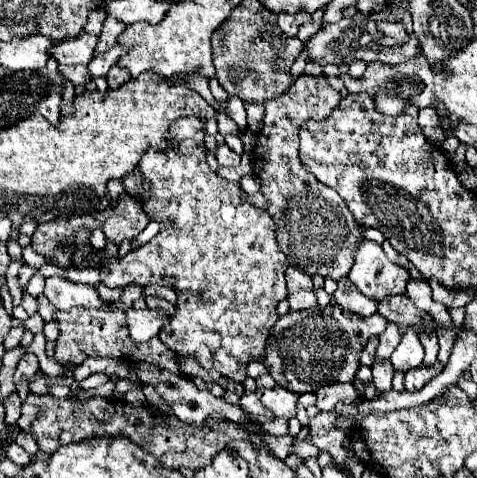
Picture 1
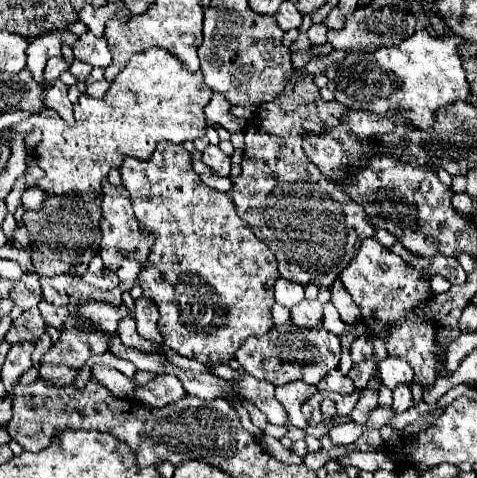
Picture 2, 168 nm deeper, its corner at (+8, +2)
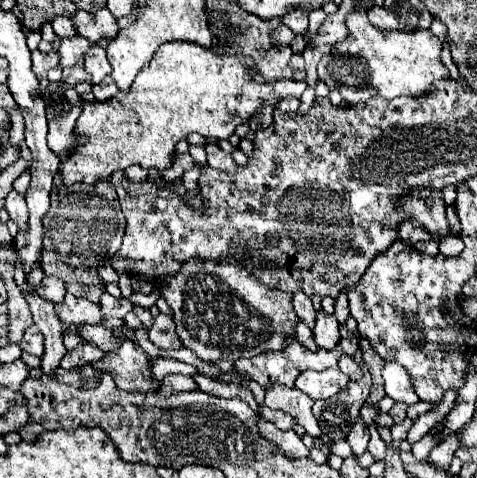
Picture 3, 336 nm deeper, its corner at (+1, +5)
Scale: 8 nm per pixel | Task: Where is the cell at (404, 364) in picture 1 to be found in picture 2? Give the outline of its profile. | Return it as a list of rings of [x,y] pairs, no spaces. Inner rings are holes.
[[[388,355],[384,361],[380,361],[380,379],[386,387],[394,389],[400,383],[412,383],[412,367],[408,367],[408,361],[396,355]]]

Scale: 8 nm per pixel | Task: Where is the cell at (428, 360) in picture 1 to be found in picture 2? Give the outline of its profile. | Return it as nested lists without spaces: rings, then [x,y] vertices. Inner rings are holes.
[[[364,239],[358,255],[340,273],[340,279],[354,303],[360,307],[364,323],[374,333],[378,333],[382,327],[390,327],[390,335],[386,337],[388,355],[408,359],[414,371],[414,381],[428,387],[436,381],[436,323],[432,319],[420,319],[412,313],[416,305],[422,305],[428,297],[432,297],[428,279],[424,279],[422,273],[424,271],[410,267],[398,255],[392,255],[388,247],[376,243],[374,239]]]

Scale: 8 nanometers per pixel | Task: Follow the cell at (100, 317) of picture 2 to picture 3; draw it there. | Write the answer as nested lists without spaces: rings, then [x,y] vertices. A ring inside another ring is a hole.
[[[65,294],[65,300],[55,304],[55,312],[59,320],[67,326],[71,324],[101,324],[103,314],[97,304],[87,298],[77,298],[73,294]]]

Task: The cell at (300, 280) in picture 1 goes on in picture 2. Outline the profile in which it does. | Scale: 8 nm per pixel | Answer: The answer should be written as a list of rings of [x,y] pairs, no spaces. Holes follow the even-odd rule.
[[[280,277],[274,285],[274,293],[276,293],[276,303],[290,309],[296,303],[300,303],[300,299],[304,299],[304,285]]]

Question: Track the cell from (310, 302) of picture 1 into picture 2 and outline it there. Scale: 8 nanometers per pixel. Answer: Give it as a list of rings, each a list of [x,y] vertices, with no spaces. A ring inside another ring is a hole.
[[[302,299],[296,307],[292,307],[292,321],[298,327],[314,327],[322,321],[322,303],[320,301],[310,301]]]

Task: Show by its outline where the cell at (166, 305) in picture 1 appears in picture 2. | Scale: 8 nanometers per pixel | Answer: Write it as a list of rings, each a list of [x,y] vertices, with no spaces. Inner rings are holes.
[[[140,297],[136,299],[136,307],[134,307],[134,319],[138,323],[138,333],[150,341],[162,343],[160,341],[160,333],[156,329],[156,321],[158,321],[158,307],[152,299],[148,297]]]

